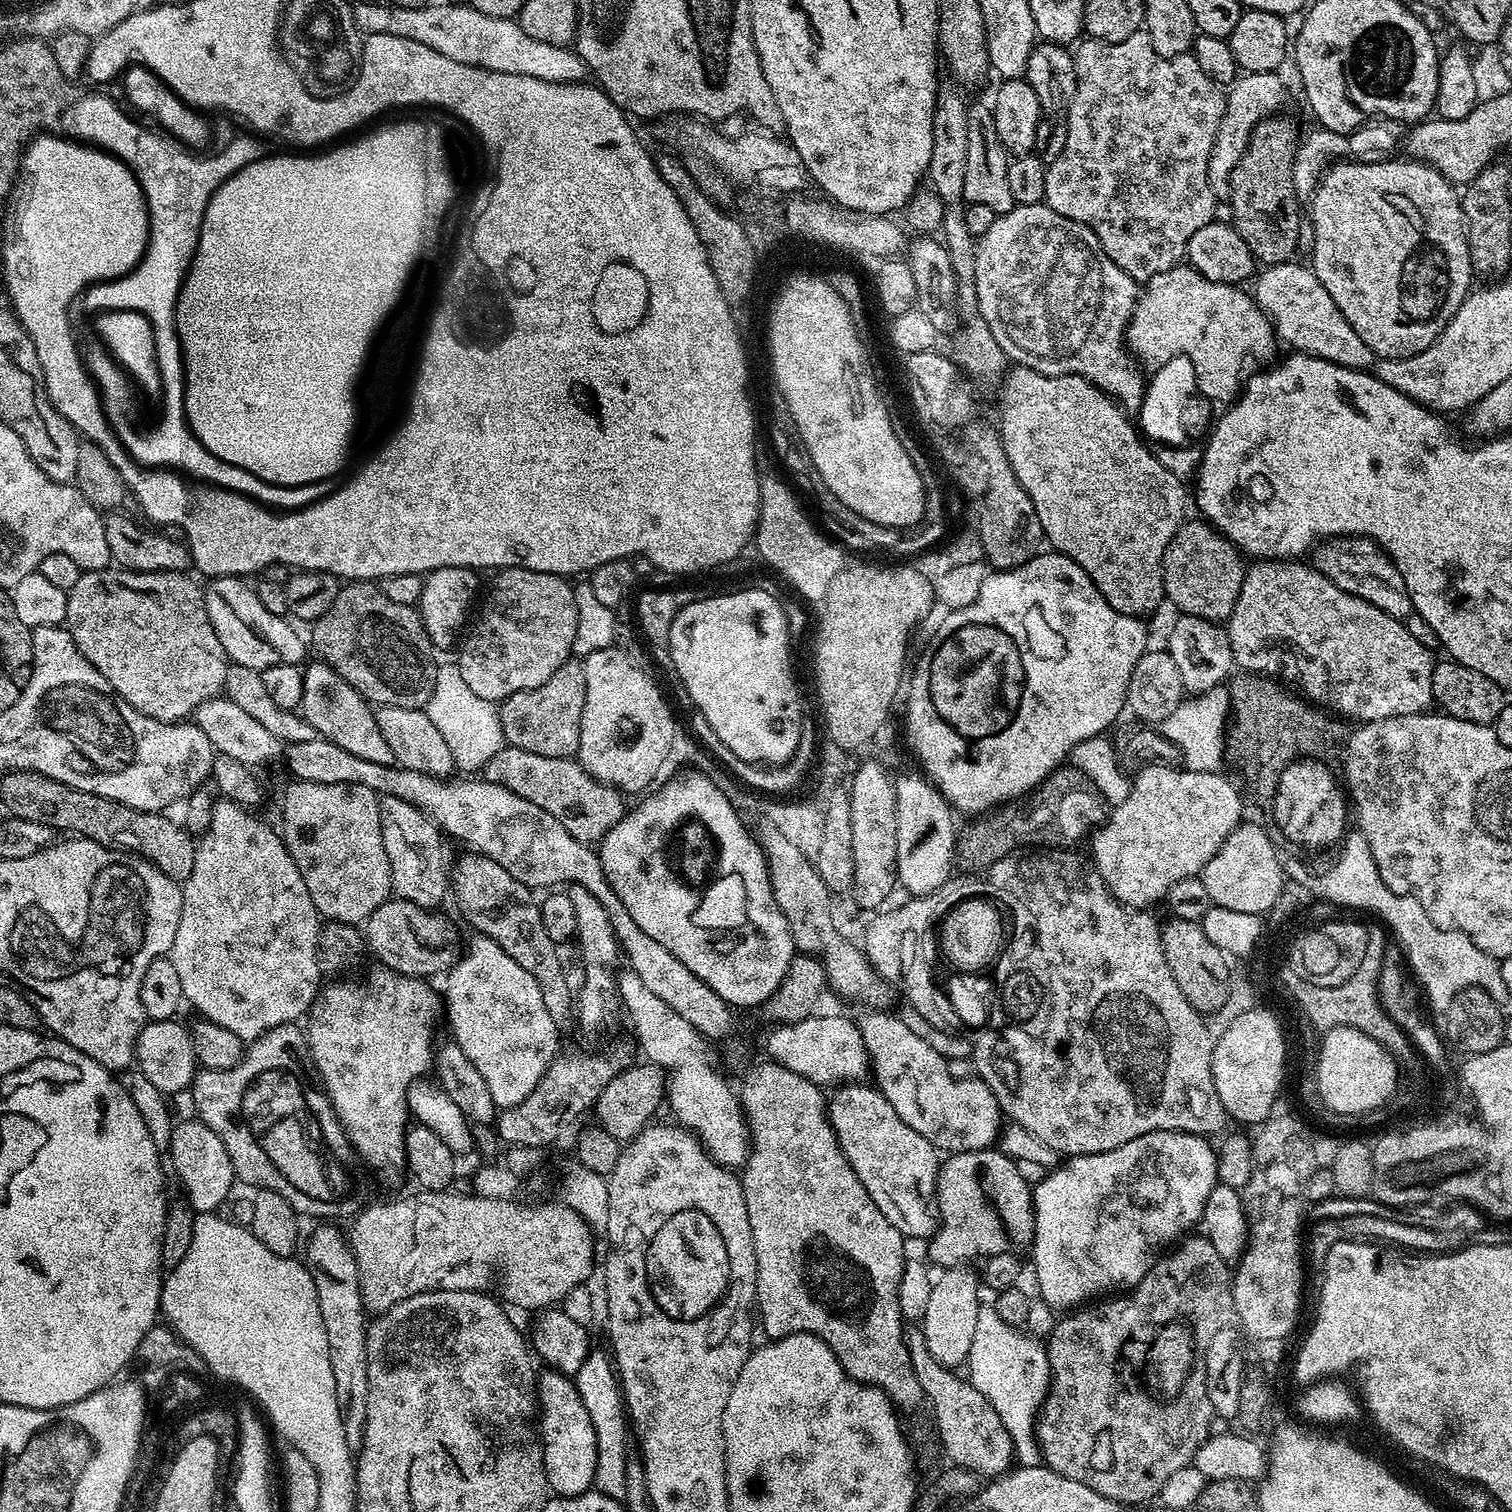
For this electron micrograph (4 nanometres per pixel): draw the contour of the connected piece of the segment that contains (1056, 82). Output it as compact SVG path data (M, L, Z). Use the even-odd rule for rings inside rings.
M1037 43L1028 59L1026 79L1030 86L1034 86L1034 94L1038 94L1040 103L1040 121L1034 152L1049 165L1054 162L1054 158L1058 158L1058 154L1062 154L1066 146L1066 118L1076 89L1076 61L1073 53L1062 44Z

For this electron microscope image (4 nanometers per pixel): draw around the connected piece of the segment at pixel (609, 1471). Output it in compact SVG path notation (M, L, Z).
M596 1350L589 1351L582 1366L574 1373L574 1383L586 1406L586 1414L590 1414L590 1422L594 1422L594 1434L598 1442L598 1462L594 1470L595 1491L623 1501L626 1494L626 1462L630 1458L625 1436L629 1435L630 1428L626 1421L618 1373L613 1361L605 1356Z

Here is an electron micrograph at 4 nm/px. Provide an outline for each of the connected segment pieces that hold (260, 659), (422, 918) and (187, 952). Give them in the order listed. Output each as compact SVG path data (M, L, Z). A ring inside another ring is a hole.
M217 576L204 588L204 601L211 626L226 650L229 661L259 672L272 665L301 665L308 651L307 641L302 640L287 617L267 610L259 601L255 589L247 584L241 577Z
M389 898L362 925L367 951L373 952L383 967L403 976L433 978L439 972L447 973L458 959L456 928L446 917L436 915L440 914L433 914L409 900Z
M220 798L212 805L210 814L210 826L199 837L194 854L194 870L183 881L182 891L182 914L178 918L178 934L174 938L170 958L174 962L174 970L178 970L178 978L182 981L184 999L190 1005L200 1011L199 1015L203 1019L214 1022L218 1026L226 1026L238 1038L245 1042L257 1040L262 1034L274 1030L274 1026L291 1024L299 1021L312 1007L318 993L322 988L322 965L318 955L320 947L320 929L322 927L322 917L317 912L314 902L310 902L310 890L306 890L306 882L302 882L302 874L298 874L298 866L294 866L294 858L290 858L288 847L284 845L283 835L276 832L268 824L263 824L247 807L236 804L227 798Z

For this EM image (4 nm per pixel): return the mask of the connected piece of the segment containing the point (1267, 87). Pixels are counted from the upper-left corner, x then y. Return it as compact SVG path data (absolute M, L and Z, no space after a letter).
M1279 71L1274 72L1244 72L1237 75L1227 89L1226 110L1222 114L1222 122L1218 126L1218 134L1214 138L1214 146L1210 150L1210 162L1206 166L1206 178L1210 182L1210 190L1214 190L1217 201L1224 202L1232 195L1230 178L1234 166L1242 158L1248 145L1248 139L1256 129L1259 120L1271 116L1288 92L1284 89L1284 80Z

